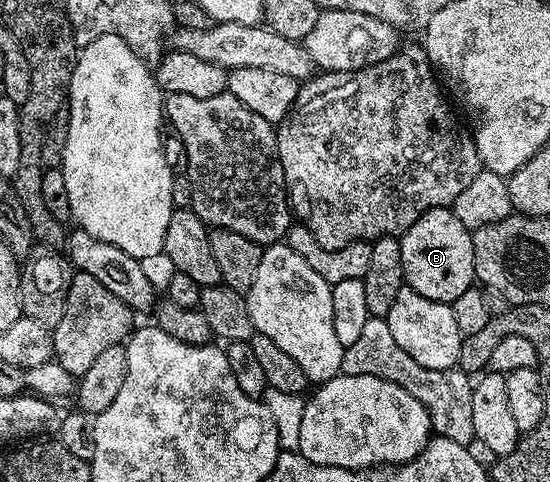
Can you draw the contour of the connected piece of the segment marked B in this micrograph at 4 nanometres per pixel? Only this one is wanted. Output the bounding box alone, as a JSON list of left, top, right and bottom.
[400,207,475,305]

